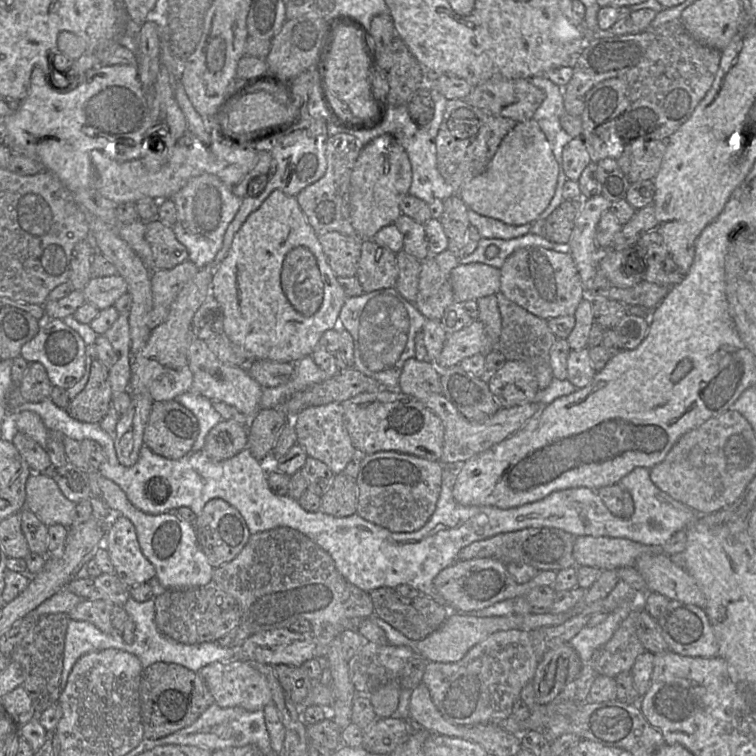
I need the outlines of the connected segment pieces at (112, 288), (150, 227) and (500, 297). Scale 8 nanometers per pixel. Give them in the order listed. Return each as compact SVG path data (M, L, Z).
M118 274L91 278L82 293L86 303L101 311L113 306L118 298L127 293L127 284Z
M159 219L146 223L145 239L149 243L155 269L169 270L188 260L188 252L169 226Z
M500 292L496 297L501 315L501 333L497 350L505 356L506 360L523 361L531 368L538 382L538 392L547 388L554 378L550 365L550 349L557 337L550 330L547 320L531 314Z

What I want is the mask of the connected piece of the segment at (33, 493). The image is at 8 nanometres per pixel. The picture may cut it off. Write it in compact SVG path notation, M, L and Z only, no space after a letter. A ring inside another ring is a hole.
M31 473L26 481L25 507L47 527L60 524L70 528L76 504L62 494L52 477Z

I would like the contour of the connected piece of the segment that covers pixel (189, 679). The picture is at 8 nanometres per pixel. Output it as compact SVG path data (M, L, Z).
M157 662L145 668L140 682L140 704L145 739L159 739L192 725L215 703L199 672L176 663Z

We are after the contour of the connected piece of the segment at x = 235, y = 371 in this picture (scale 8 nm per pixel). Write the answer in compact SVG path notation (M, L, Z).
M192 325L187 359L193 375L191 391L203 395L210 401L225 402L248 418L252 418L258 412L262 395L261 385L249 375L247 368L220 362L209 350L204 340L192 336Z

